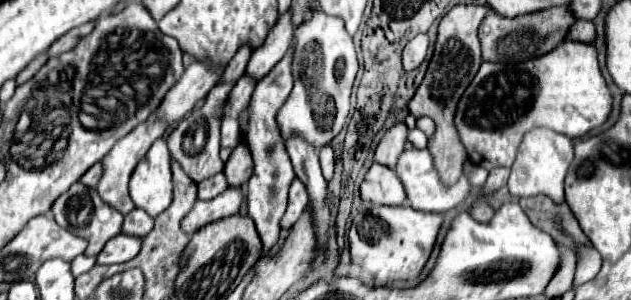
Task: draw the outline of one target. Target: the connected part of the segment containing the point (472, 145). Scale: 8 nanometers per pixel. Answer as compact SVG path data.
M562 41L550 53L516 63L516 65L500 65L500 63L482 63L472 83L466 87L464 95L456 107L456 131L466 147L466 153L474 165L480 165L488 171L492 167L510 167L516 149L524 137L524 133L532 127L548 127L556 133L562 133L570 139L578 139L588 131L600 127L612 109L612 93L606 87L606 81L600 73L596 49L590 43L578 41Z

